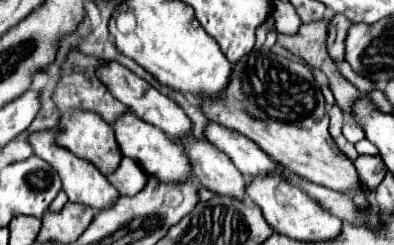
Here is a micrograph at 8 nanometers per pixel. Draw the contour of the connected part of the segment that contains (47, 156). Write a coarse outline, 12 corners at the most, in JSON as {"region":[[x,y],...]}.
{"region":[[55,129],[29,137],[59,171],[71,203],[97,211],[119,191],[91,161],[57,147]]}

